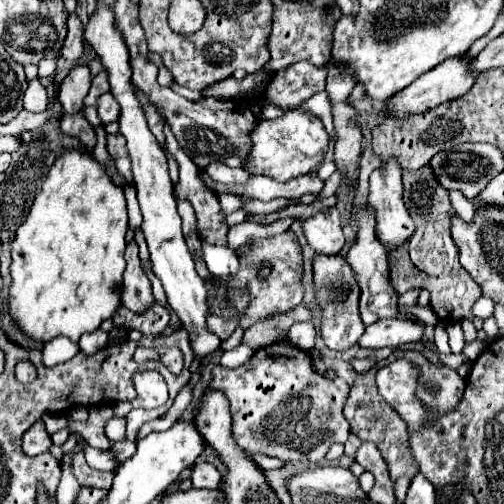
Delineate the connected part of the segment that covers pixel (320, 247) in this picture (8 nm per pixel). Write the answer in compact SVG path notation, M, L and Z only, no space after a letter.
M324 207L316 215L304 219L304 237L316 253L338 253L344 247L344 233L338 209Z

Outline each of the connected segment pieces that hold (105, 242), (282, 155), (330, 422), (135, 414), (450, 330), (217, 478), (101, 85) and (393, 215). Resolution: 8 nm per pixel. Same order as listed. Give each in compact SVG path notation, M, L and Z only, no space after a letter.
M66 151L60 159L56 159L42 191L34 199L30 215L18 227L12 243L12 285L8 293L8 307L18 329L26 337L42 343L48 343L58 335L66 335L72 343L78 343L84 333L92 333L102 321L112 319L120 307L118 285L122 283L126 267L126 231L128 215L124 189L112 183L106 167L80 151Z
M290 109L286 111L286 115L272 121L260 121L252 131L250 139L252 139L252 151L248 153L248 159L244 161L242 169L254 175L272 177L280 183L286 183L288 179L316 171L330 143L330 137L322 121L298 109Z
M272 343L266 349L256 351L250 361L240 365L238 369L226 369L218 365L214 369L212 387L226 393L232 407L232 433L236 443L248 453L262 453L268 457L278 457L284 463L300 463L310 461L318 463L324 459L332 443L346 443L350 435L350 425L342 415L342 409L348 399L348 383L344 379L326 379L312 369L312 359L306 351L290 345L290 343Z
M133 409L126 416L126 439L130 441L136 441L136 435L140 427L157 418L158 412L145 412L144 410Z
M460 323L450 324L446 327L446 331L449 337L449 344L451 347L452 353L461 353L466 342L464 338L464 332L461 328Z
M196 463L192 467L190 481L192 481L192 487L196 487L196 489L216 489L222 481L222 475L210 463Z
M102 71L102 73L98 73L98 77L94 77L92 79L92 87L90 87L90 91L88 91L88 95L84 97L84 105L96 105L96 99L102 95L102 93L106 93L106 91L110 91L110 85L108 85L108 75L104 75L106 71Z
M390 159L386 165L382 165L382 169L374 171L370 175L370 197L368 197L368 205L374 211L376 237L384 245L386 253L396 251L398 247L402 247L406 243L406 239L414 233L416 225L414 225L412 217L408 215L408 211L404 207L404 201L402 201L402 171L400 171L400 167L398 167L398 163L394 159Z

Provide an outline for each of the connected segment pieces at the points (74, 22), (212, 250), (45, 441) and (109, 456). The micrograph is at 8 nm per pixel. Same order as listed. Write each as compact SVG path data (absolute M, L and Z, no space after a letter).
M76 13L68 17L68 35L64 39L64 47L60 49L60 59L72 61L72 63L82 59L82 23L76 17Z
M202 241L202 245L204 245L204 261L210 273L214 273L216 277L224 277L224 275L234 275L238 271L240 261L234 249L214 247L214 245L208 245L206 241Z
M36 421L26 433L24 433L24 443L22 443L22 449L26 455L34 457L34 455L40 455L44 451L48 451L52 445L52 439L44 427L42 421Z
M93 447L84 449L87 463L90 467L101 471L114 471L119 466L119 462L114 458L111 449L103 451Z

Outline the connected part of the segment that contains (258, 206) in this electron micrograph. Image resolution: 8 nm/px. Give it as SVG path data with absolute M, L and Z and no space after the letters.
M242 197L242 201L246 201L248 205L244 207L248 213L254 213L254 215L266 215L266 213L274 213L290 203L298 203L298 201L288 201L288 199L274 199L274 201L268 201L268 203L262 203L262 201L256 201L256 199L248 199L248 197Z

